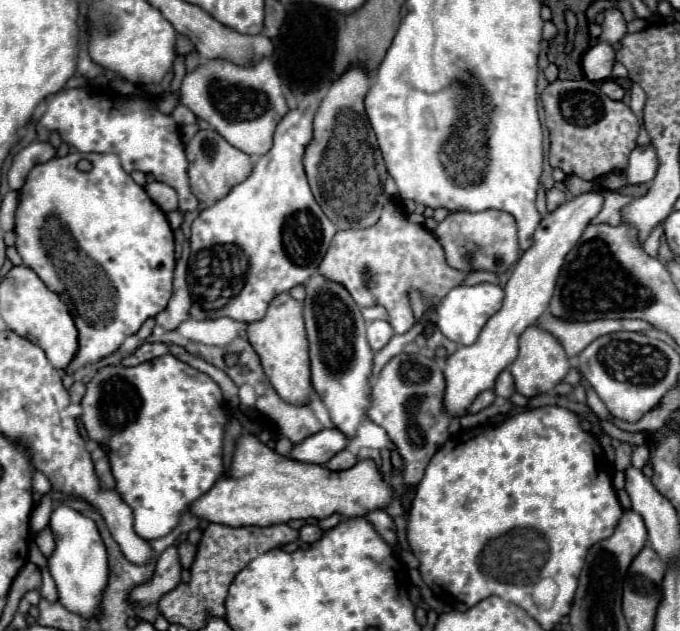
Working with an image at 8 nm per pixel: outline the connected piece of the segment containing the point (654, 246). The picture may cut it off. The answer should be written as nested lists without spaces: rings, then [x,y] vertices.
[[[658,225],[658,227],[654,229],[654,233],[648,237],[648,241],[646,241],[646,243],[644,243],[644,247],[642,247],[650,257],[658,257],[660,237],[662,237],[662,225]]]

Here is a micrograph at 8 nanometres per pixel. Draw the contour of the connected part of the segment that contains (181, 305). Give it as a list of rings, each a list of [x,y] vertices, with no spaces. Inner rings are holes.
[[[178,261],[174,271],[174,293],[168,301],[168,307],[156,315],[156,323],[164,329],[176,329],[180,323],[188,321],[188,309],[190,309],[190,293],[186,283],[186,263]]]

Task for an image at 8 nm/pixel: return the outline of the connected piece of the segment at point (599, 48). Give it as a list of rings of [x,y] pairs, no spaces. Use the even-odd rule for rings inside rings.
[[[596,43],[592,49],[588,49],[588,53],[582,59],[582,71],[594,83],[606,81],[612,73],[612,65],[614,49],[608,43]]]

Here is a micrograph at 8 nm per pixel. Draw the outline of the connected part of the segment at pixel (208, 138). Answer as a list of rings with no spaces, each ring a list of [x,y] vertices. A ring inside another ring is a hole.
[[[198,131],[196,137],[192,141],[188,141],[186,155],[188,155],[190,187],[200,201],[224,197],[234,185],[244,181],[252,171],[250,155],[246,155],[246,153],[238,151],[236,147],[232,147],[230,143],[226,143],[220,135],[216,135],[216,131]]]

